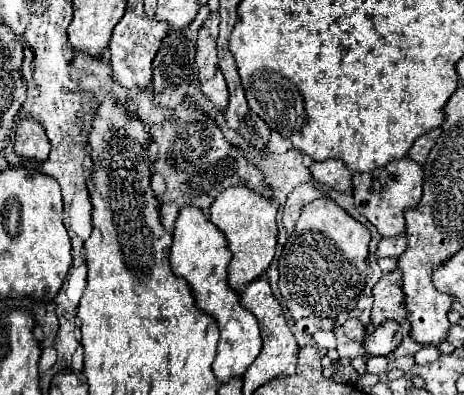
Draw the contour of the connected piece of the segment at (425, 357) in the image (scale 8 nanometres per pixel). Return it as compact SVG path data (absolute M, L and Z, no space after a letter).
M423 346L415 355L417 364L424 365L435 361L440 355L440 351L434 346Z

